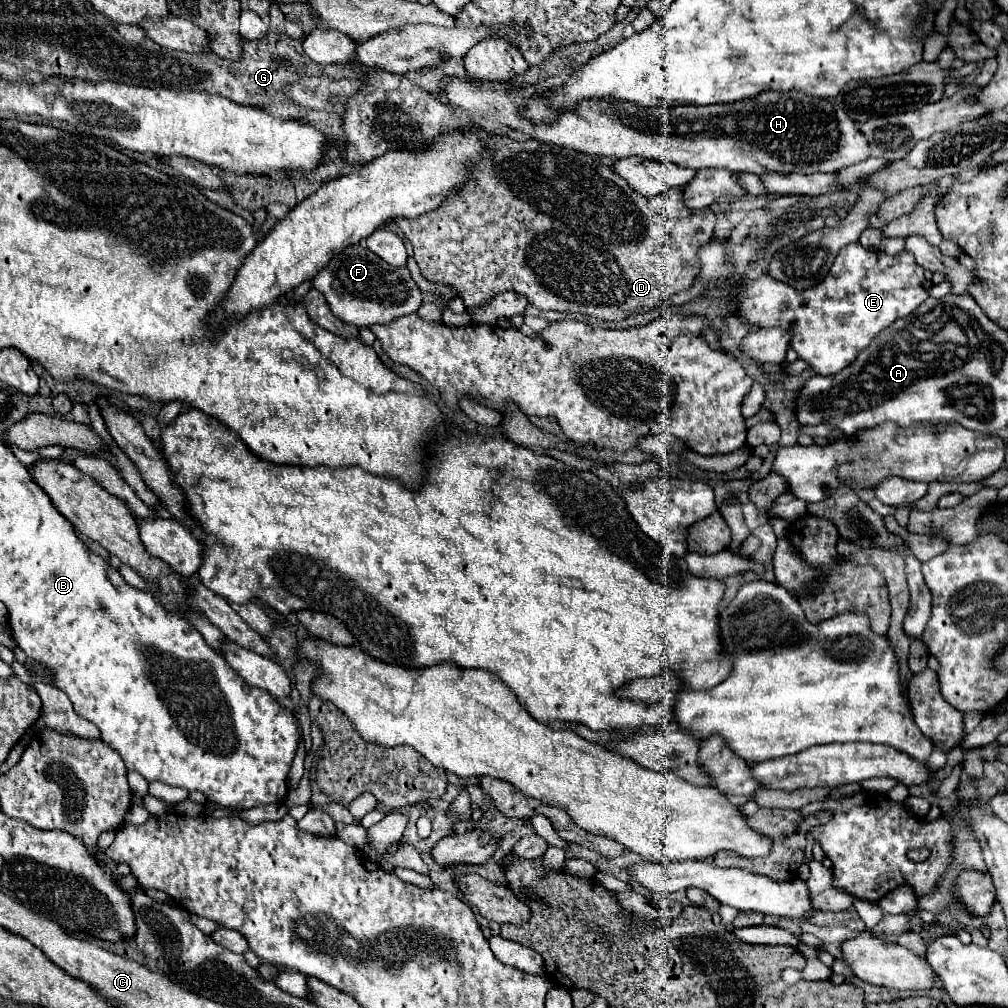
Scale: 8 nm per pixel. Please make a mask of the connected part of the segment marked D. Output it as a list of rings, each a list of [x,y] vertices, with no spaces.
[[[477,128],[479,138],[485,144],[485,152],[477,156],[477,160],[471,164],[471,174],[467,182],[455,192],[445,198],[445,204],[437,206],[435,210],[421,214],[413,220],[407,220],[407,226],[399,226],[405,234],[405,238],[413,244],[415,262],[421,268],[421,274],[431,282],[443,282],[451,284],[457,294],[465,300],[467,308],[475,308],[479,304],[485,304],[493,296],[501,292],[517,292],[529,300],[539,310],[555,310],[555,312],[567,312],[567,314],[581,314],[581,316],[593,316],[597,320],[625,320],[633,314],[641,314],[651,310],[657,302],[667,300],[675,292],[681,292],[689,288],[697,276],[697,250],[699,246],[707,244],[713,238],[713,226],[715,226],[715,214],[705,210],[689,210],[681,198],[679,188],[669,188],[653,198],[643,198],[641,194],[633,192],[629,184],[611,172],[609,166],[601,164],[595,156],[579,154],[575,150],[557,148],[549,144],[541,144],[537,140],[513,140],[509,136],[495,136],[481,128]]]

